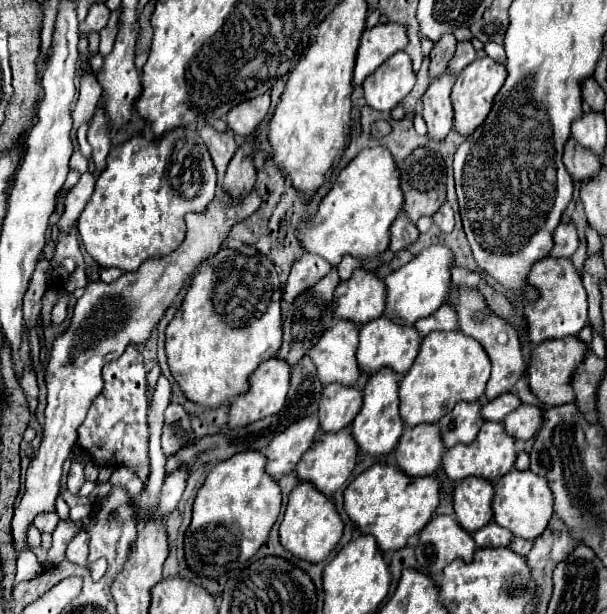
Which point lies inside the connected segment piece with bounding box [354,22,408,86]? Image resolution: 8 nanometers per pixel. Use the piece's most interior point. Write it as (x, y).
(379, 43)

